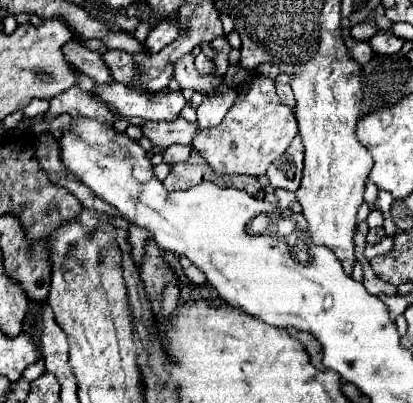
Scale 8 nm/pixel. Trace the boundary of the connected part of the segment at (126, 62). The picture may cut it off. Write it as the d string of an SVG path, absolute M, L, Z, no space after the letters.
M108 50L108 52L104 54L104 60L106 60L106 64L108 64L108 68L110 68L110 72L112 72L112 76L114 76L116 82L130 84L132 78L138 74L132 56L126 54L126 52Z

